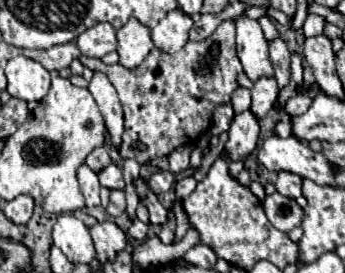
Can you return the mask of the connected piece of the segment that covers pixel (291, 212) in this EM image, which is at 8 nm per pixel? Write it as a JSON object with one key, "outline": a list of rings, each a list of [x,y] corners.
{"outline":[[[277,191],[273,195],[267,195],[267,199],[263,201],[263,209],[265,209],[265,215],[271,221],[271,225],[285,233],[289,233],[293,227],[301,225],[301,221],[303,221],[303,209],[293,199],[287,199],[287,197],[279,195]]]}

